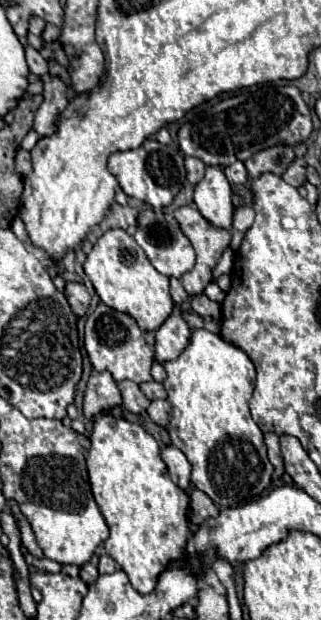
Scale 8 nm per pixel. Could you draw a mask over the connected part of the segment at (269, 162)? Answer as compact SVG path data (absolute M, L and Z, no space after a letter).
M274 146L274 148L266 148L266 150L256 152L244 164L246 164L250 178L258 178L264 172L272 172L272 174L282 176L288 170L288 166L292 164L292 160L294 160L292 146Z

